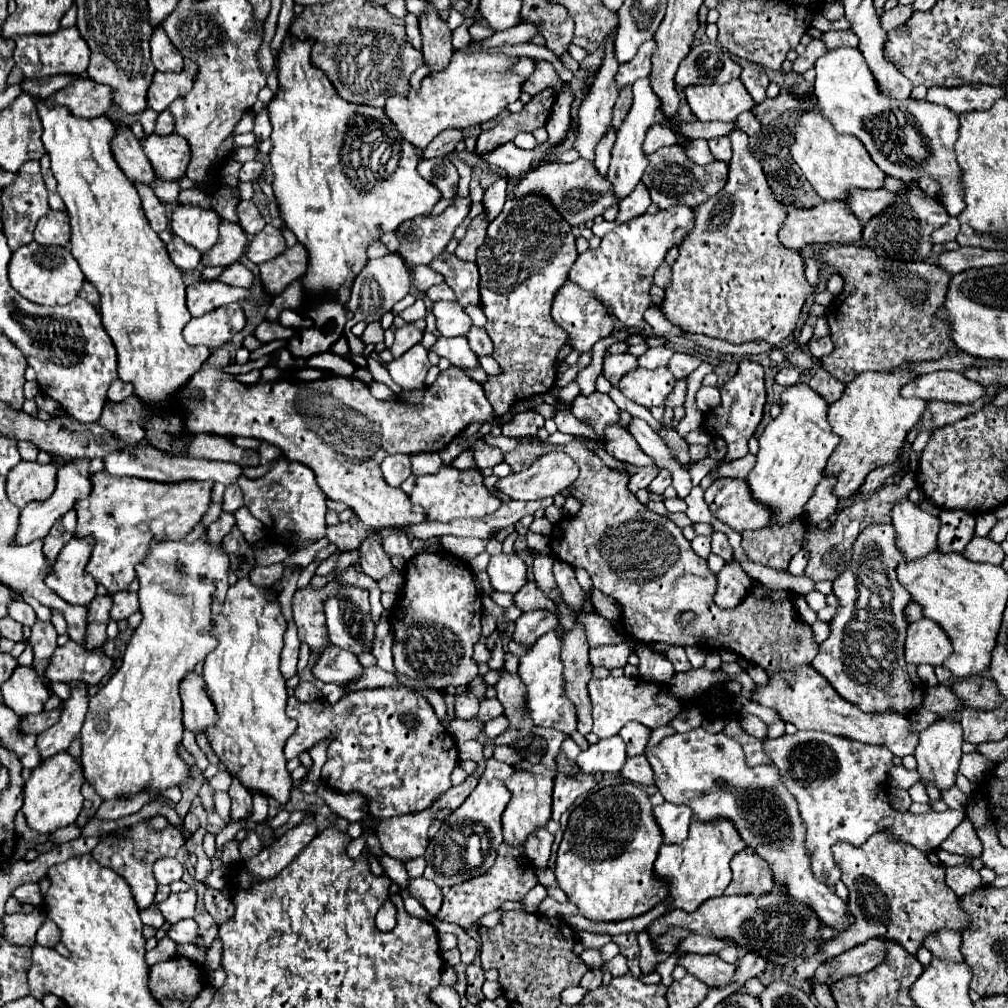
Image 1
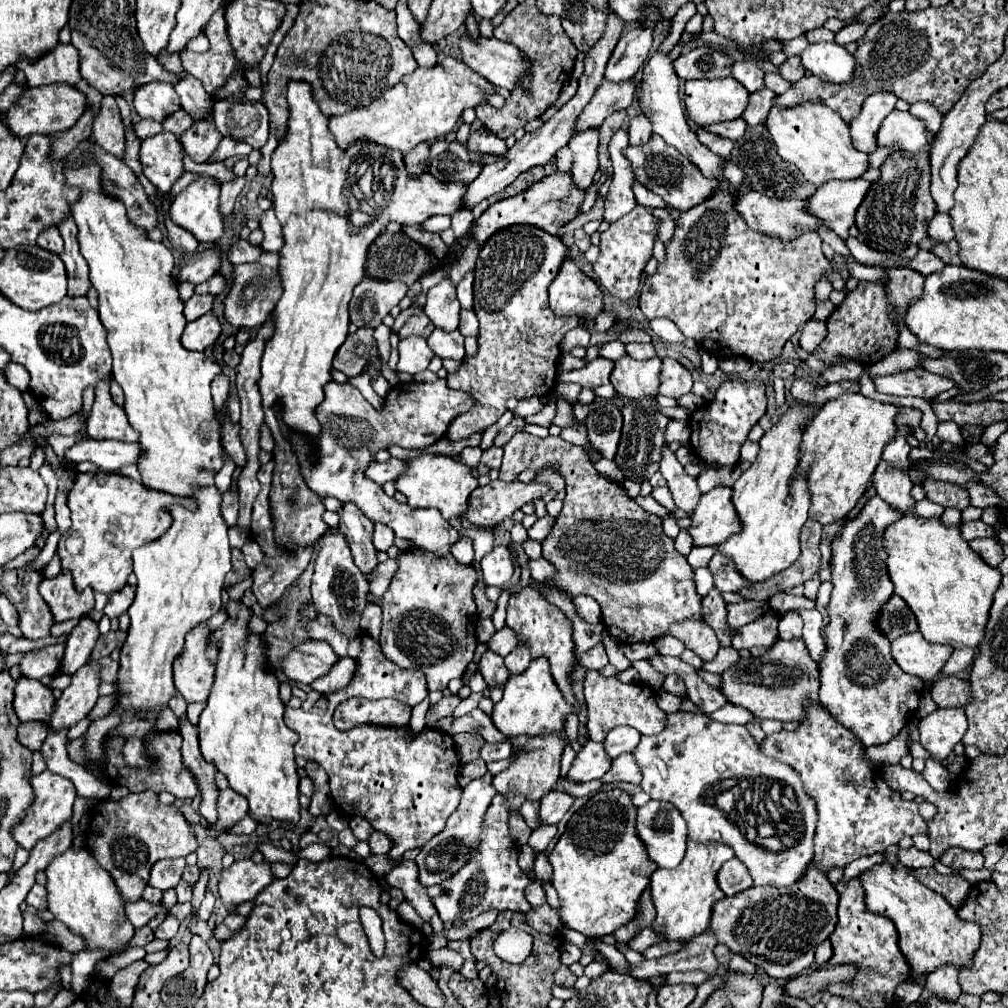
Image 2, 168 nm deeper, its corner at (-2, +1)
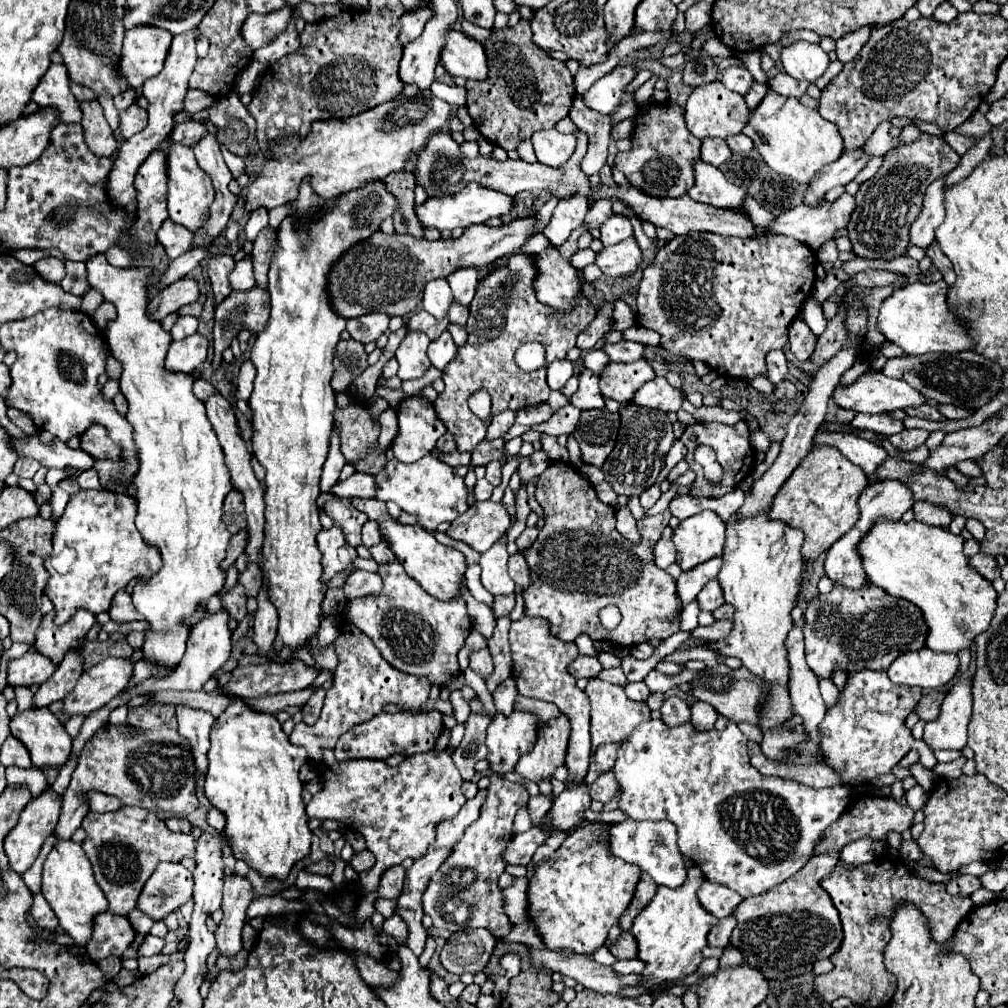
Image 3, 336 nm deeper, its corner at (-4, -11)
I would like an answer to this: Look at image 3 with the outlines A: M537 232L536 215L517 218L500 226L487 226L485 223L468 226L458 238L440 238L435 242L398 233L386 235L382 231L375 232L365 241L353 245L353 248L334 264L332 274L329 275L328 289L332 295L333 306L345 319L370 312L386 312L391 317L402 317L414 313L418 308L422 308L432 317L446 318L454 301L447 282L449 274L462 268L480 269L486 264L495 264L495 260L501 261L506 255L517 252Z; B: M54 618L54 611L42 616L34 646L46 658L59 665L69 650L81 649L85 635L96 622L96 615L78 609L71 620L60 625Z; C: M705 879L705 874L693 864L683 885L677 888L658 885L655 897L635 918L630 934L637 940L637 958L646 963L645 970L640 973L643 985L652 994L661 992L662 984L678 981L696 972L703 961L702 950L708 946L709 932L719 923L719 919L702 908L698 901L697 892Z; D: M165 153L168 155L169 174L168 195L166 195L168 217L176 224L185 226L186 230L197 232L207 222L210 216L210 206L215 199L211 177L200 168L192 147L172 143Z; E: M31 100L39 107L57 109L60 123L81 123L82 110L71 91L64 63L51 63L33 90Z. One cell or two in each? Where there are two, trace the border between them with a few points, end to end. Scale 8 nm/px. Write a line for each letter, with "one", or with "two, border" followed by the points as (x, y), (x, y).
A: two, border (446, 279), (432, 279), (424, 286), (420, 303), (421, 307)
B: one
C: one
D: one
E: one

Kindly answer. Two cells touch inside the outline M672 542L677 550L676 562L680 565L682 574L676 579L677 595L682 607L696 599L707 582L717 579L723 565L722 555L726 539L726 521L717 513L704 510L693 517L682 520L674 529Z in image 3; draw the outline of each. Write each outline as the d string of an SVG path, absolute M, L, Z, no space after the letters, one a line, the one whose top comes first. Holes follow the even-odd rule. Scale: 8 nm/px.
M704 510L682 520L674 529L672 542L681 570L691 570L711 558L722 557L726 539L726 521L717 513Z
M722 557L711 558L691 570L683 571L676 579L677 595L682 607L696 599L707 582L717 579L723 565Z

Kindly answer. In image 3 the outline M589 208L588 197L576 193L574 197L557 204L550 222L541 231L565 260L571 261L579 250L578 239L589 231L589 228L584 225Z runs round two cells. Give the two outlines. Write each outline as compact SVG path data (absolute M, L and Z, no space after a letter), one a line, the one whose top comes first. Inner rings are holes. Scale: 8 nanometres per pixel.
M576 193L574 197L560 201L553 210L550 222L541 231L554 248L561 246L569 238L571 232L584 224L589 212L588 197Z
M582 224L581 226L578 226L571 232L569 238L567 238L566 242L564 242L561 246L558 246L557 249L559 250L559 254L565 258L565 260L571 261L571 258L575 255L576 252L578 252L578 239L582 234L585 234L585 232L588 232L589 228L586 227L586 225Z

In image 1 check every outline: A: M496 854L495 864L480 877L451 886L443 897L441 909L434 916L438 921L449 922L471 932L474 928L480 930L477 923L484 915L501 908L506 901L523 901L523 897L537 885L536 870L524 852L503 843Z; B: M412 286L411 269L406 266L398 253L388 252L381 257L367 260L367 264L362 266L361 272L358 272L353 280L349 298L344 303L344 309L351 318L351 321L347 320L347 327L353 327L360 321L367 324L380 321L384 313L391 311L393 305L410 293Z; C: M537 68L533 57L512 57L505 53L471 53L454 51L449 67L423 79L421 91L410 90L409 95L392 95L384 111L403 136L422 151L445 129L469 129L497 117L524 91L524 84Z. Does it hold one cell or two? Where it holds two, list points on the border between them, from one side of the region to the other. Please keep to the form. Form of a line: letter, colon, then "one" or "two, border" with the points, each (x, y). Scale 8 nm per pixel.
A: one
B: one
C: one

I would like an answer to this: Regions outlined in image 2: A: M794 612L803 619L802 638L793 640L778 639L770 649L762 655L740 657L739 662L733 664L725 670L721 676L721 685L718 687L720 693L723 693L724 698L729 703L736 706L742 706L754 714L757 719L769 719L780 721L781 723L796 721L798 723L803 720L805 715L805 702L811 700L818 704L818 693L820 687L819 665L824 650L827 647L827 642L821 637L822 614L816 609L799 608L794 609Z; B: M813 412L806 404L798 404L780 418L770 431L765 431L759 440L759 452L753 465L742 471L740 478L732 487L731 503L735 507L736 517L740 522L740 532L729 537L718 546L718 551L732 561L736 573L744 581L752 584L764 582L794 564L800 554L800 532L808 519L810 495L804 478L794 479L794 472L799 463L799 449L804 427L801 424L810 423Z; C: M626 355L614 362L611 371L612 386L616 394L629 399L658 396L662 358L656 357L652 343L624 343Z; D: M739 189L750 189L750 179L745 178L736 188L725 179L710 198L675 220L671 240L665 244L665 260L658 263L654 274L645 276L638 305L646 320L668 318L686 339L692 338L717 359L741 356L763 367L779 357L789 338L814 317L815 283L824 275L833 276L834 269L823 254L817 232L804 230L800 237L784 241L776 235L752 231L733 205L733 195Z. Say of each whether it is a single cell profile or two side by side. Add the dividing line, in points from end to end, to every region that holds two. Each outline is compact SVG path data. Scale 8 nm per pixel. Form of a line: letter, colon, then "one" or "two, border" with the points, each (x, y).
A: two, border (802, 638), (808, 655), (818, 665)
B: one
C: two, border (626, 355), (630, 355), (635, 359), (655, 357)
D: one

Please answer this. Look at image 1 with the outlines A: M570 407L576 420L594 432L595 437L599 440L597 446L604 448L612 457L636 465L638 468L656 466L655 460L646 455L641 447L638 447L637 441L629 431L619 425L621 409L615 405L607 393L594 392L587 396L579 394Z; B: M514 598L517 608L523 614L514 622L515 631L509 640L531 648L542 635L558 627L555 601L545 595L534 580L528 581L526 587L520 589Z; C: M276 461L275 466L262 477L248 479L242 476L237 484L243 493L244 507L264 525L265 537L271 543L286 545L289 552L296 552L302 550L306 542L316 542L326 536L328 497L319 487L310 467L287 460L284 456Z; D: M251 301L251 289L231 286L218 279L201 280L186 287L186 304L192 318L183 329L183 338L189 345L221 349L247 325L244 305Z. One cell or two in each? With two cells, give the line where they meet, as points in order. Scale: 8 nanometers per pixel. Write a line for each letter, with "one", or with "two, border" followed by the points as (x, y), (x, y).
A: two, border (618, 424), (610, 425), (604, 431), (604, 447)
B: two, border (523, 612), (534, 608), (545, 608), (555, 613)
C: one
D: two, border (243, 306), (236, 302), (229, 303), (217, 306), (200, 316), (192, 318)

